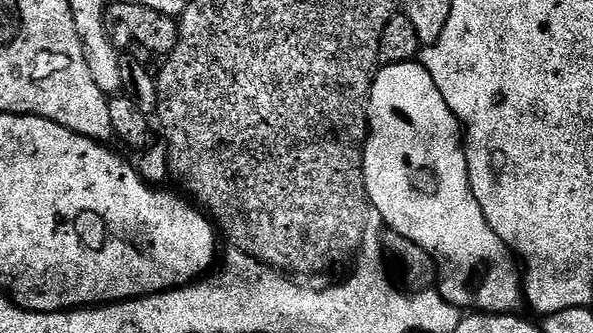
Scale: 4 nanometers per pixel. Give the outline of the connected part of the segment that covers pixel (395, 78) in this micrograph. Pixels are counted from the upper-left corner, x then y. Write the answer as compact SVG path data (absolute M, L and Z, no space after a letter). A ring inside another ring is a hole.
M412 60L405 61L404 63L396 63L395 65L382 65L374 75L372 90L374 90L374 137L373 139L366 139L364 142L362 174L364 175L364 183L366 184L366 196L370 199L373 212L377 216L378 213L382 216L383 223L387 225L385 228L389 232L397 233L399 237L403 237L404 239L412 239L412 243L424 247L424 251L428 251L433 255L435 262L441 266L440 280L437 282L436 289L449 305L456 306L460 311L513 314L517 310L514 308L518 304L520 306L523 304L524 281L520 276L520 269L516 264L515 258L512 256L511 249L502 242L500 235L496 235L496 231L492 231L492 227L488 223L484 211L480 211L480 203L476 203L476 195L472 191L470 176L468 175L464 130L457 115L448 107L444 95L440 95L440 87L436 87L432 75L424 66L417 60Z

